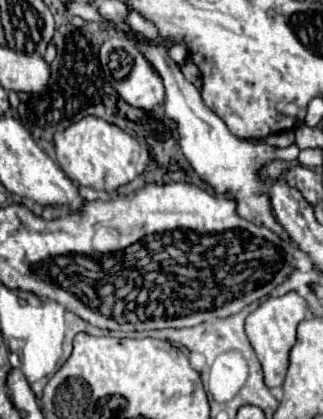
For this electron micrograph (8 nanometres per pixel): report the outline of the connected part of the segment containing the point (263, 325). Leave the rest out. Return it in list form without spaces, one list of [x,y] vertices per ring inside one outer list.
[[[288,292],[282,298],[266,298],[258,310],[246,318],[246,336],[262,364],[264,382],[268,388],[278,388],[284,382],[288,368],[288,352],[296,342],[296,326],[306,318],[306,302],[296,294]]]

